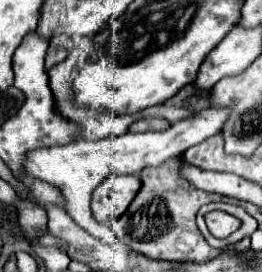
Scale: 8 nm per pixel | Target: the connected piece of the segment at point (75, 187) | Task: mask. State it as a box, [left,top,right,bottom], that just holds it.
[24,107,228,239]

